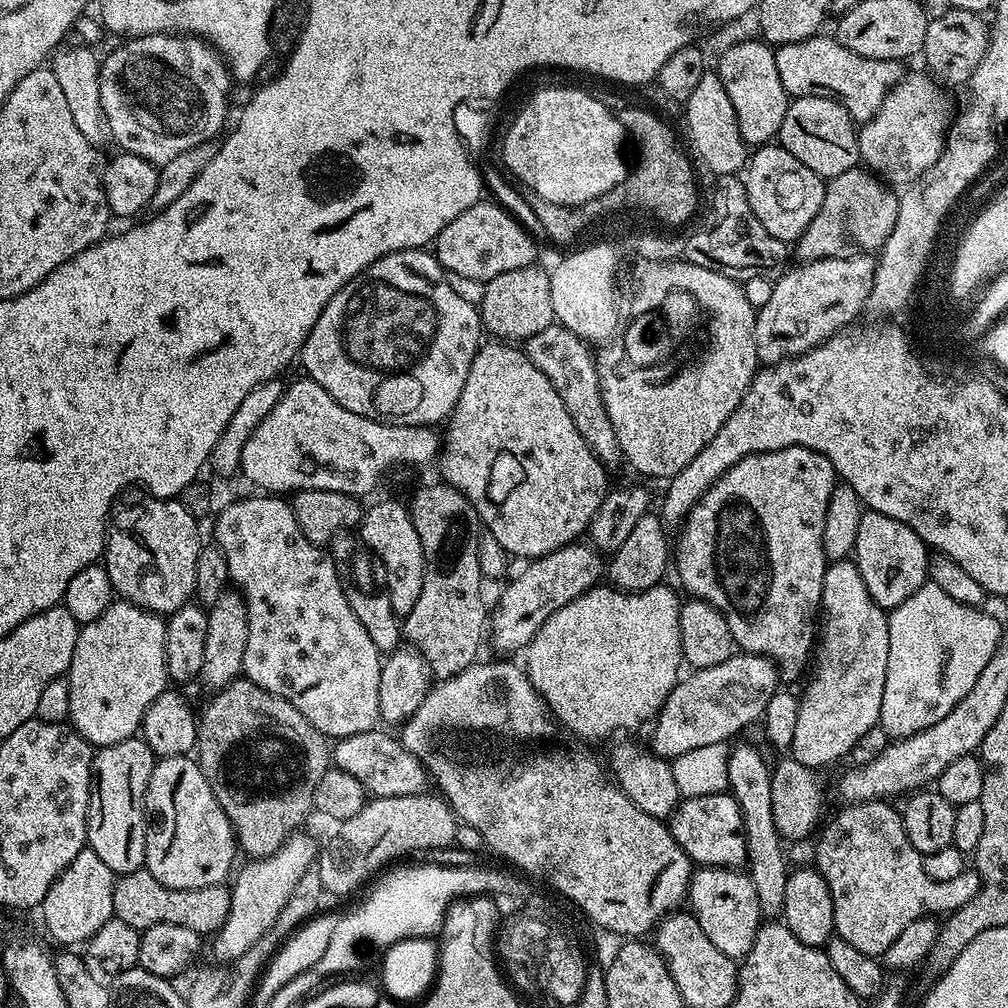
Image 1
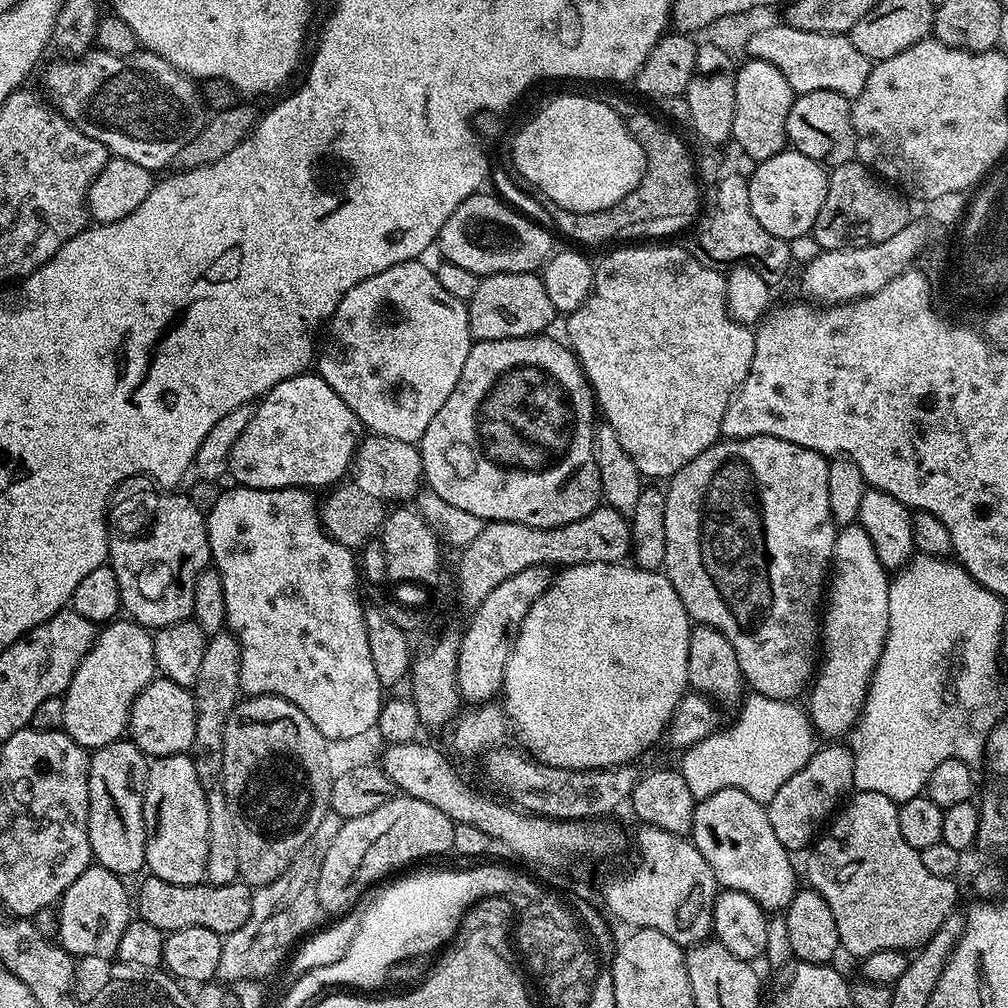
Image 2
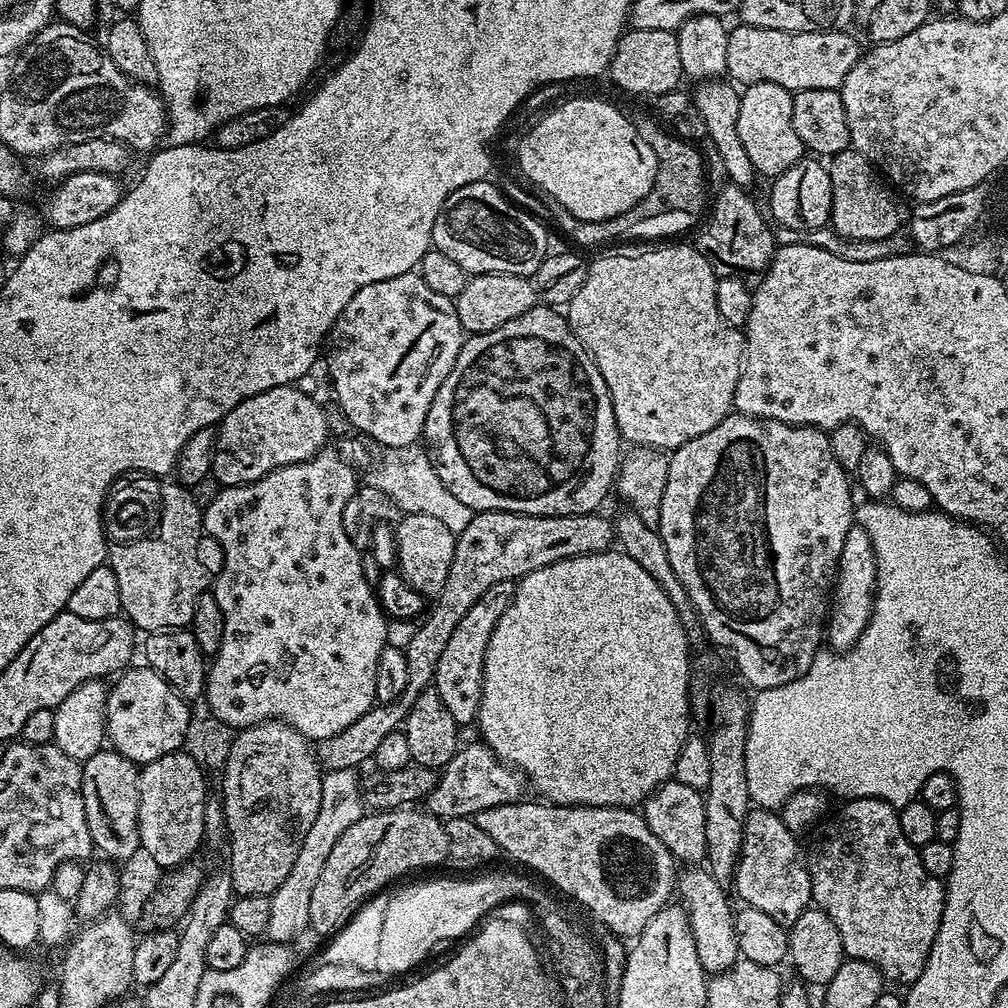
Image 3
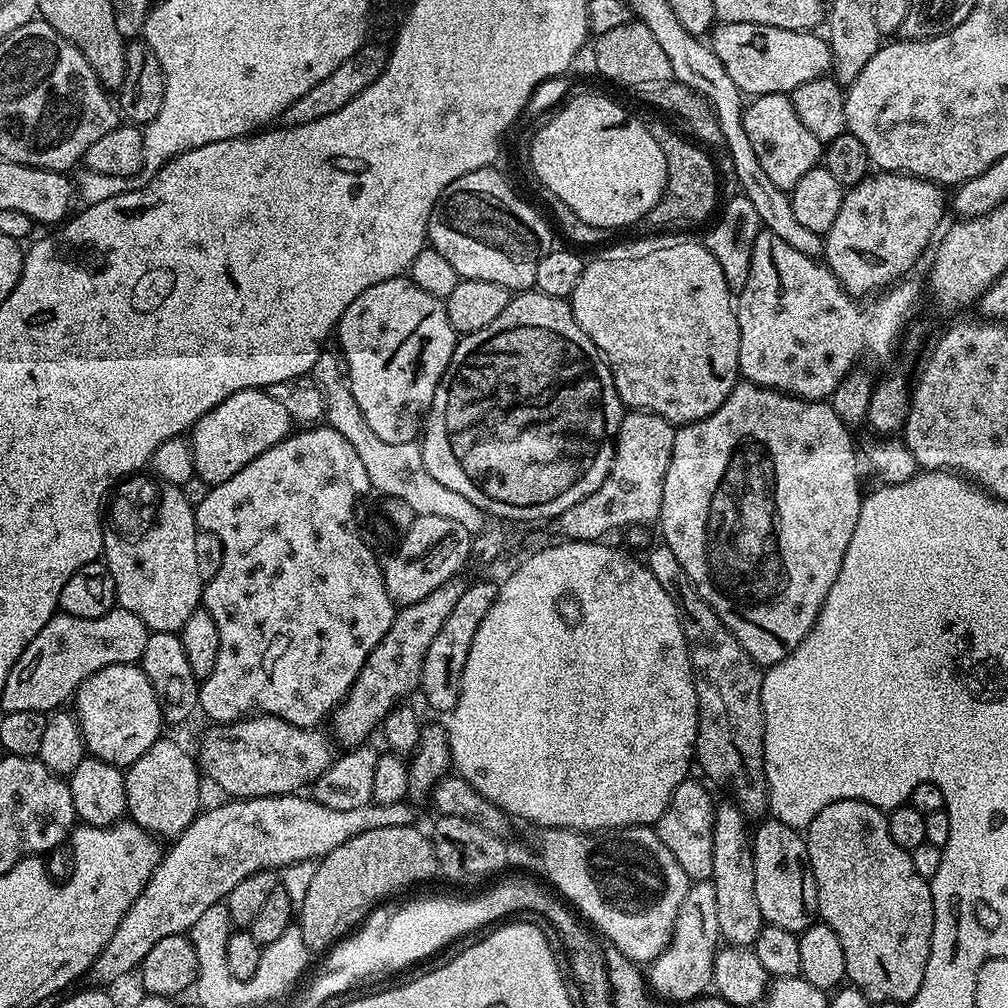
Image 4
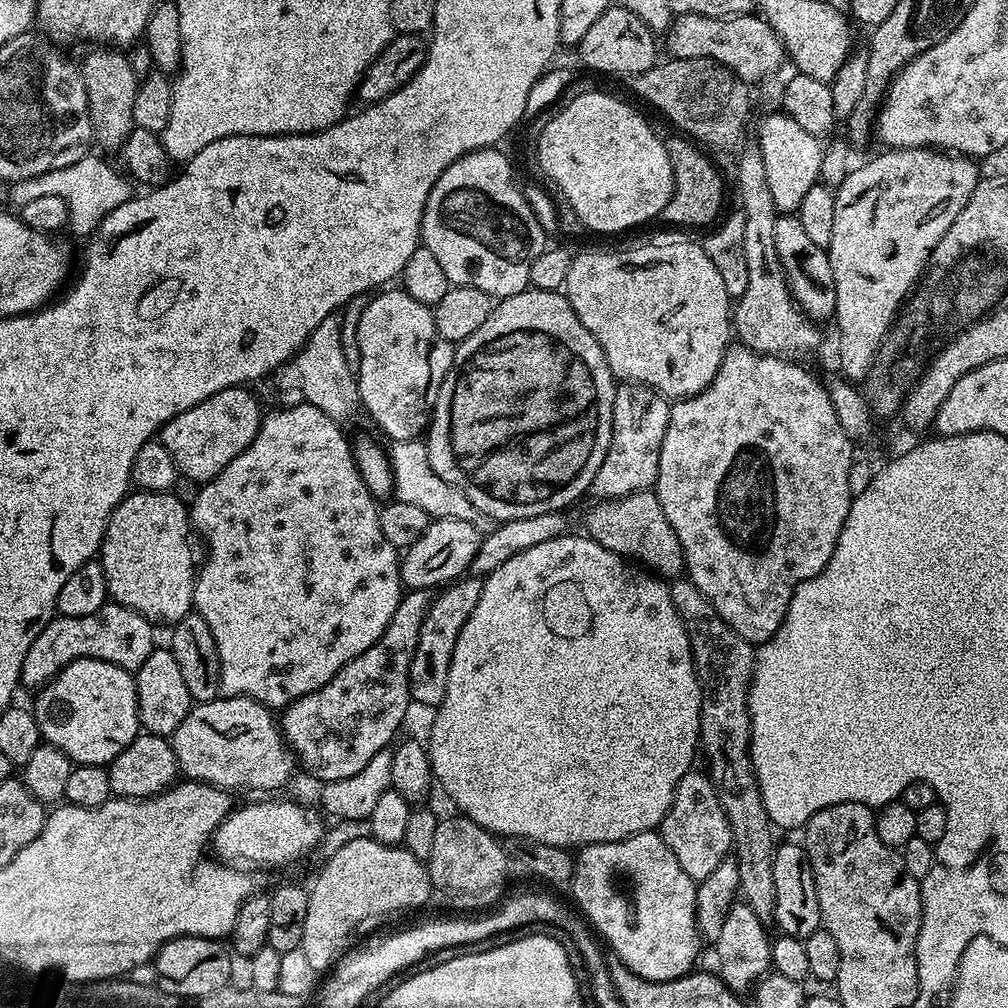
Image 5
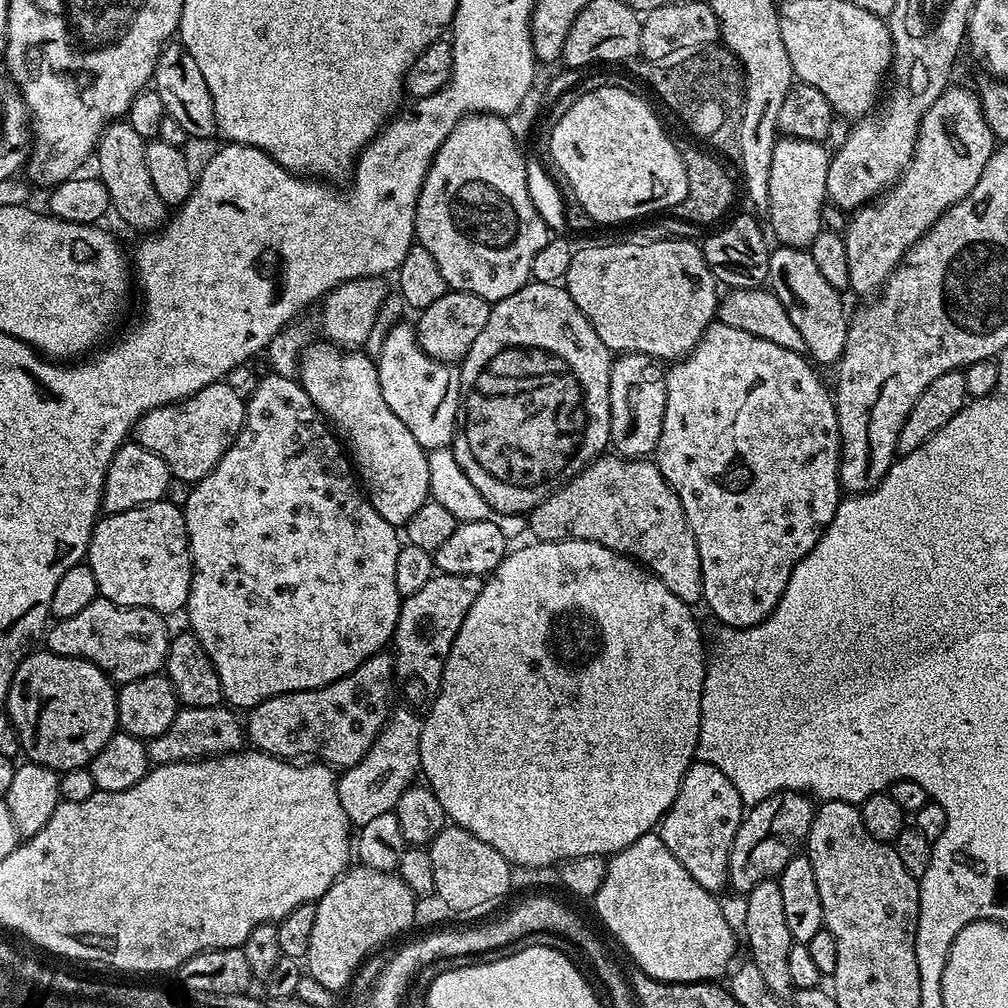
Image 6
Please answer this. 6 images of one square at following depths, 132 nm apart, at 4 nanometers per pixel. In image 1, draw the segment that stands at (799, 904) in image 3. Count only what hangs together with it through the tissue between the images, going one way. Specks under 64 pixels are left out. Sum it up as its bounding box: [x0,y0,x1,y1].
[670,791,748,868]

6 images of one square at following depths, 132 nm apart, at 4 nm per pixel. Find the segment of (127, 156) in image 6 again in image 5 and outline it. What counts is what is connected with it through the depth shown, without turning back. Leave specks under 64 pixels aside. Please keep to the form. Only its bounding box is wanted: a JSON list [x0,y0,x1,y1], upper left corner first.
[82,46,138,150]

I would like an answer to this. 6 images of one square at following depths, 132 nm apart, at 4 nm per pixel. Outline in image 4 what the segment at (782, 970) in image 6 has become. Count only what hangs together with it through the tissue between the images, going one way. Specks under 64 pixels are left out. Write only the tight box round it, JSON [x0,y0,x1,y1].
[646,542,769,818]

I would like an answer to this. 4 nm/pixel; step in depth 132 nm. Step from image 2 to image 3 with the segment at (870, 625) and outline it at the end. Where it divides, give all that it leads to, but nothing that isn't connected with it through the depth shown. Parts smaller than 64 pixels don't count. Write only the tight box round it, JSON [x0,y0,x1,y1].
[826,526,876,650]

